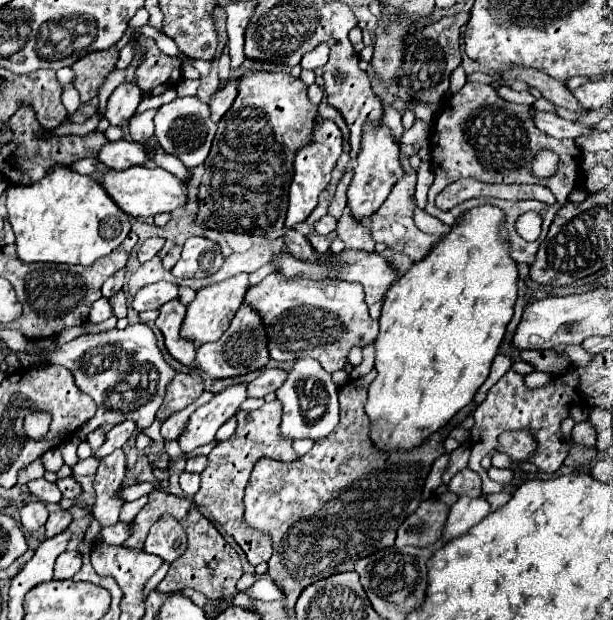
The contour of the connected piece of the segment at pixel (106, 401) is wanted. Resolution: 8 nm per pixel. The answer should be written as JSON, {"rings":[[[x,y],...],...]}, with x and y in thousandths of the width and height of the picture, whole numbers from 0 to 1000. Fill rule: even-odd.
{"rings":[[[233,519],[207,526],[204,532],[184,529],[168,539],[129,542],[119,552],[103,555],[100,565],[80,571],[73,581],[113,594],[122,606],[122,619],[158,652],[158,668],[126,694],[132,710],[142,710],[142,700],[158,687],[204,677],[217,677],[227,694],[243,690],[266,648],[269,626],[285,606],[285,597],[272,590],[256,561],[253,539]]]}

